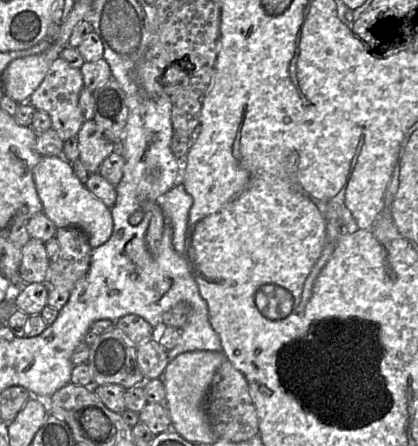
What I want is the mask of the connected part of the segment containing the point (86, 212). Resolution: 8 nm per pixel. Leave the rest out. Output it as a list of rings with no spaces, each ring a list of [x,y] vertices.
[[[42,157],[33,168],[33,179],[44,214],[57,228],[77,227],[86,233],[92,249],[106,243],[113,232],[111,209],[93,195],[73,171],[65,158]]]

